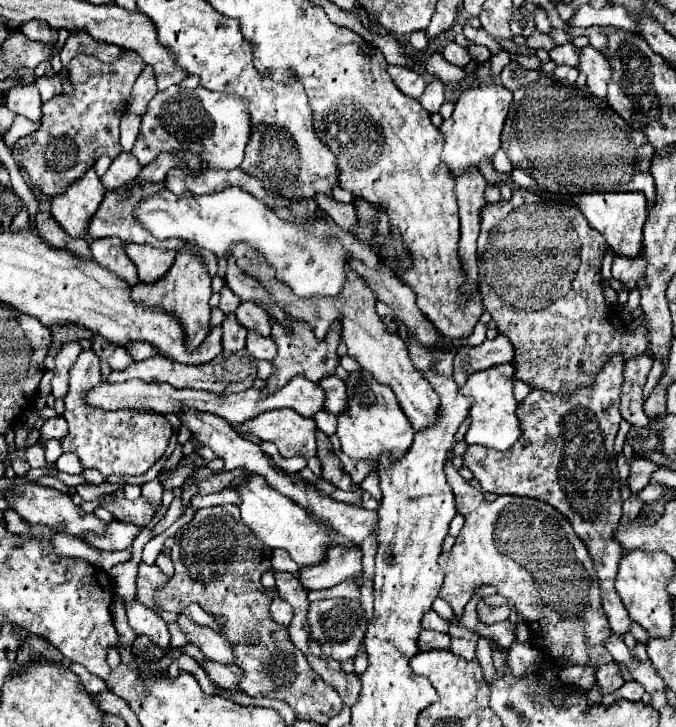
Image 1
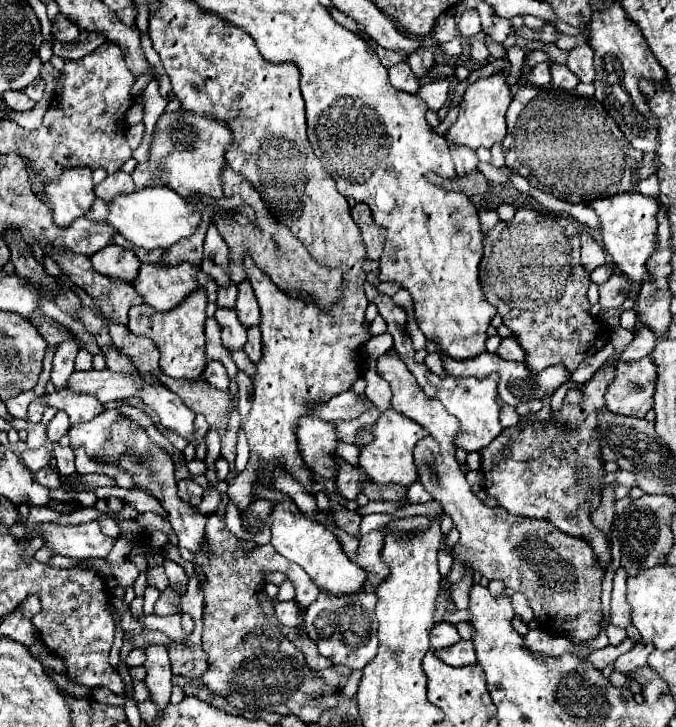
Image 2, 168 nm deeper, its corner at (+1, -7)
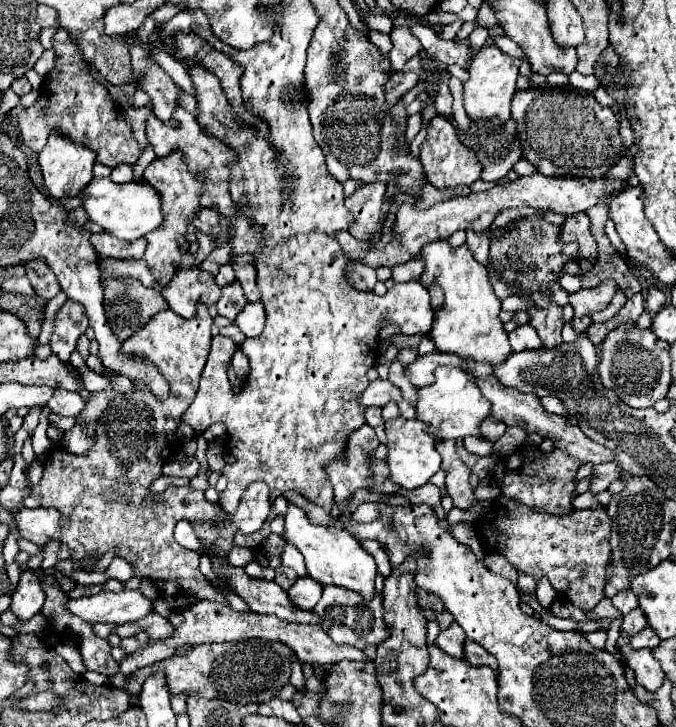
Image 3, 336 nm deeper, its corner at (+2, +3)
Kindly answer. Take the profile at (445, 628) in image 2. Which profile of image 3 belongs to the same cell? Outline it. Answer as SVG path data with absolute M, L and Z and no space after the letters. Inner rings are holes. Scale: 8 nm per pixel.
M455 622L447 628L447 630L441 630L439 638L437 638L437 646L441 650L445 650L447 654L455 656L455 658L465 658L463 654L463 644L465 644L467 636L463 632L463 628L459 628Z

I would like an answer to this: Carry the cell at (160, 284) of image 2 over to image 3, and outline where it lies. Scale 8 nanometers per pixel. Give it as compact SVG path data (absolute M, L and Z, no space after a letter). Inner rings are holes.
M187 268L177 272L177 276L173 276L173 280L169 282L169 288L165 288L165 292L161 294L165 296L173 312L189 320L195 318L199 302L203 302L205 306L217 304L221 288L215 284L211 274L199 268Z

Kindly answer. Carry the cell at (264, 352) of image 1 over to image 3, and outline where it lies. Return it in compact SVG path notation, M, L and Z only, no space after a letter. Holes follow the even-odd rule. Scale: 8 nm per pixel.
M249 302L239 314L235 324L241 328L241 332L249 338L255 338L263 332L263 324L265 324L265 308L263 302Z

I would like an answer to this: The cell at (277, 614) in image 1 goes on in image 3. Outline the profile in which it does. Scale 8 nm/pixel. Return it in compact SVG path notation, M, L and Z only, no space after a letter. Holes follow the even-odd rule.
M311 576L297 578L297 582L287 590L287 594L293 600L293 604L297 608L303 608L303 610L313 610L321 598L319 584Z

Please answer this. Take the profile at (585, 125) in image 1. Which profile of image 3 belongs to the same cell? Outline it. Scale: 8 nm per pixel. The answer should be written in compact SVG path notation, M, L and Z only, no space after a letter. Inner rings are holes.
M529 88L523 92L515 92L511 118L517 122L517 138L523 148L523 158L527 158L541 174L553 176L605 176L611 168L611 160L615 154L623 152L619 124L611 108L601 106L593 98L593 108L585 104L585 92L573 88Z

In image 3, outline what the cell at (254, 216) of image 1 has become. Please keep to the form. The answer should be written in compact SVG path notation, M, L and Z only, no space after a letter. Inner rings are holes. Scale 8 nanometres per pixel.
M93 178L83 190L83 210L87 212L89 222L99 224L105 232L115 234L115 238L133 242L143 238L147 232L153 232L163 222L161 198L145 180L131 180L127 184L115 184L111 178Z

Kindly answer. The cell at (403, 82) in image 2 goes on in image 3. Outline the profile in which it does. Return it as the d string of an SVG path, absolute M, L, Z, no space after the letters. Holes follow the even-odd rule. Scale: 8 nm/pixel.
M395 26L389 36L393 42L393 50L389 52L391 70L397 72L403 68L403 64L409 58L413 58L421 50L421 42L411 34L411 30L407 26Z

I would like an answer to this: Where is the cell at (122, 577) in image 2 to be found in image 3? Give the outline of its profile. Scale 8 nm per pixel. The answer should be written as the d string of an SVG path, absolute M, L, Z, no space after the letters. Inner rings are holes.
M123 590L123 592L99 592L95 596L69 598L65 608L79 616L85 622L109 622L109 624L125 624L135 622L147 616L153 606L139 590Z

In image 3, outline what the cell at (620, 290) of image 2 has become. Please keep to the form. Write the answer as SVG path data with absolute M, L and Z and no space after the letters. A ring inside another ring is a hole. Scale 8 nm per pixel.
M607 280L607 282L603 282L601 286L593 288L593 290L581 288L577 292L571 292L569 294L569 304L573 306L577 318L589 316L593 312L605 310L609 306L609 302L611 302L615 292L617 292L617 284L613 280Z

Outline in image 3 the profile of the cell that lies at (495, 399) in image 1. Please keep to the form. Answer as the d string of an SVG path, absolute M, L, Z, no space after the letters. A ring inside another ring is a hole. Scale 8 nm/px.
M439 366L435 370L435 384L419 388L417 418L429 426L429 434L439 440L457 440L465 436L479 436L479 424L489 414L489 400L481 394L475 382L459 368Z

